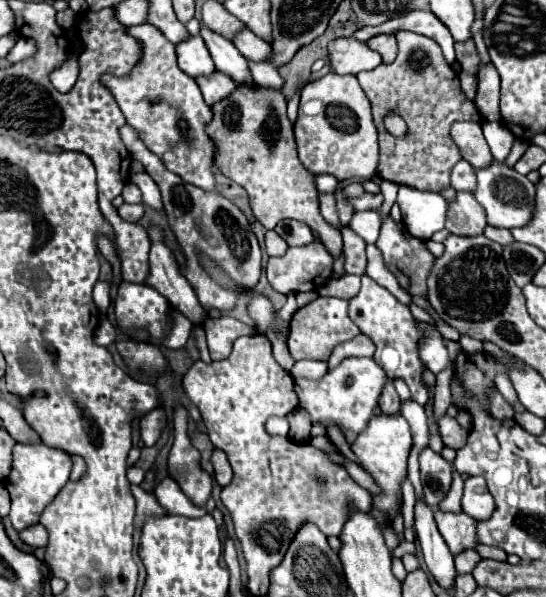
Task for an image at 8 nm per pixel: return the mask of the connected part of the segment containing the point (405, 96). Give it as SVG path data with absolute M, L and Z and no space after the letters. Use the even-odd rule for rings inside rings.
M398 31L396 41L398 41L398 57L394 63L378 65L372 71L360 71L356 75L360 87L364 89L366 97L370 99L372 117L374 117L374 125L376 125L378 139L380 139L380 157L378 157L376 175L380 179L388 179L398 185L412 185L412 187L426 189L426 191L440 191L440 187L448 187L450 171L460 161L460 151L450 137L452 123L454 121L484 123L484 119L478 115L476 105L464 97L464 93L460 89L460 79L454 73L454 69L444 61L442 51L436 41L432 41L424 35L418 35L418 33L408 33L408 31ZM388 111L396 111L398 115L404 117L404 121L408 125L408 133L404 139L396 139L384 129L382 119Z

